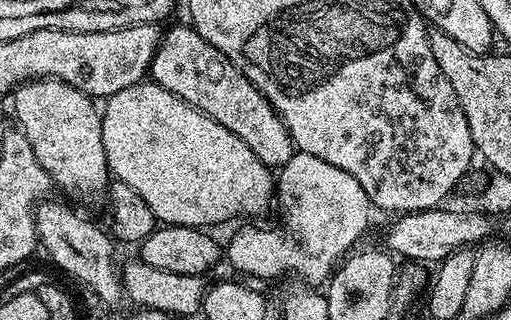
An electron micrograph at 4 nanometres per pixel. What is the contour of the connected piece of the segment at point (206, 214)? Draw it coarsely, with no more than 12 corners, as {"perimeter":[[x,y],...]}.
{"perimeter":[[162,86],[103,101],[109,173],[161,225],[273,203],[273,169]]}

